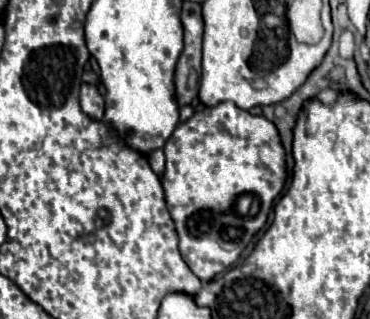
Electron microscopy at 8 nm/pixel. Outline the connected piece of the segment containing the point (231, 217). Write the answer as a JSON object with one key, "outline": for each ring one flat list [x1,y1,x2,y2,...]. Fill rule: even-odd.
{"outline":[[223,102,195,112,189,120,177,124,173,136,165,142,163,152,165,172,161,176,161,186,165,206,179,234,181,256,199,280,209,282,215,274,227,270,241,256,253,236,265,226,273,200,285,186,287,164,277,126,265,116,253,116,231,102]]}

